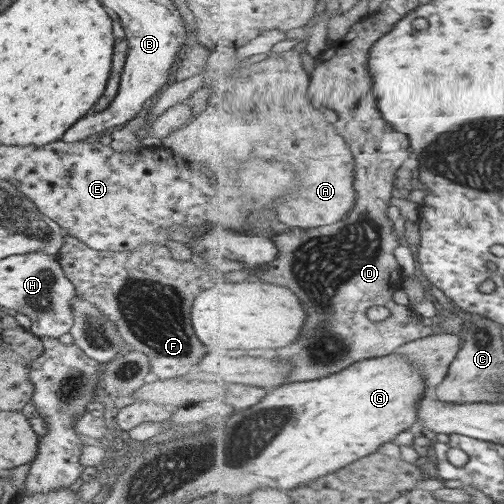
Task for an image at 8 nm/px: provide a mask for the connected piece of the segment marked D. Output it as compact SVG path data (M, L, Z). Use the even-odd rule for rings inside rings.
M359 207L351 209L343 222L327 228L297 228L293 234L283 236L279 233L277 246L281 252L275 268L263 274L267 274L269 283L297 292L309 314L301 338L277 350L279 358L292 362L293 366L285 383L319 380L359 361L394 354L408 342L435 334L435 325L425 326L422 316L410 306L399 306L393 300L395 292L403 289L405 278L393 256L395 248L383 248L383 224L371 220L367 212L359 212ZM371 306L385 306L391 315L381 322L371 322L367 318Z

